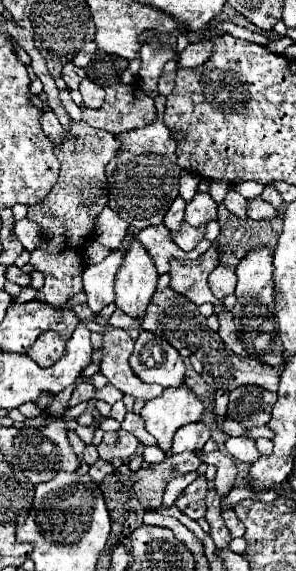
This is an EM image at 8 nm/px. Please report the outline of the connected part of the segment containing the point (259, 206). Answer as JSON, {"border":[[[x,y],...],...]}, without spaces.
{"border":[[[253,198],[249,204],[247,216],[251,216],[251,220],[273,220],[277,218],[277,210],[269,202],[261,198]]]}

